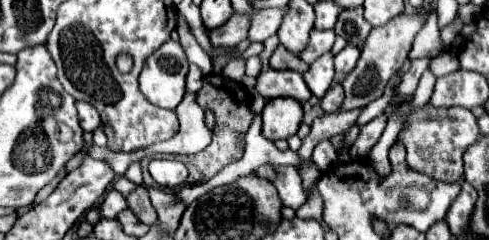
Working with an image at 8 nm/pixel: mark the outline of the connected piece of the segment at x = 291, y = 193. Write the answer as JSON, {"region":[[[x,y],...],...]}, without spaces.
{"region":[[[263,164],[259,166],[253,176],[269,180],[283,202],[283,206],[289,206],[297,210],[299,206],[305,204],[305,192],[301,186],[301,176],[295,166],[273,166],[273,164]]]}

